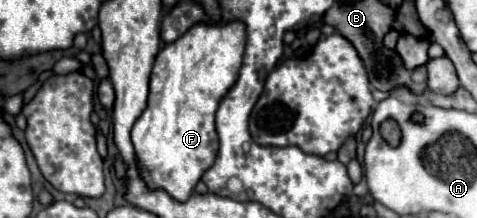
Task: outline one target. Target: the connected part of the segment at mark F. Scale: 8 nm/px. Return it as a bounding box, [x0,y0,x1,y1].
[132,21,244,201]

